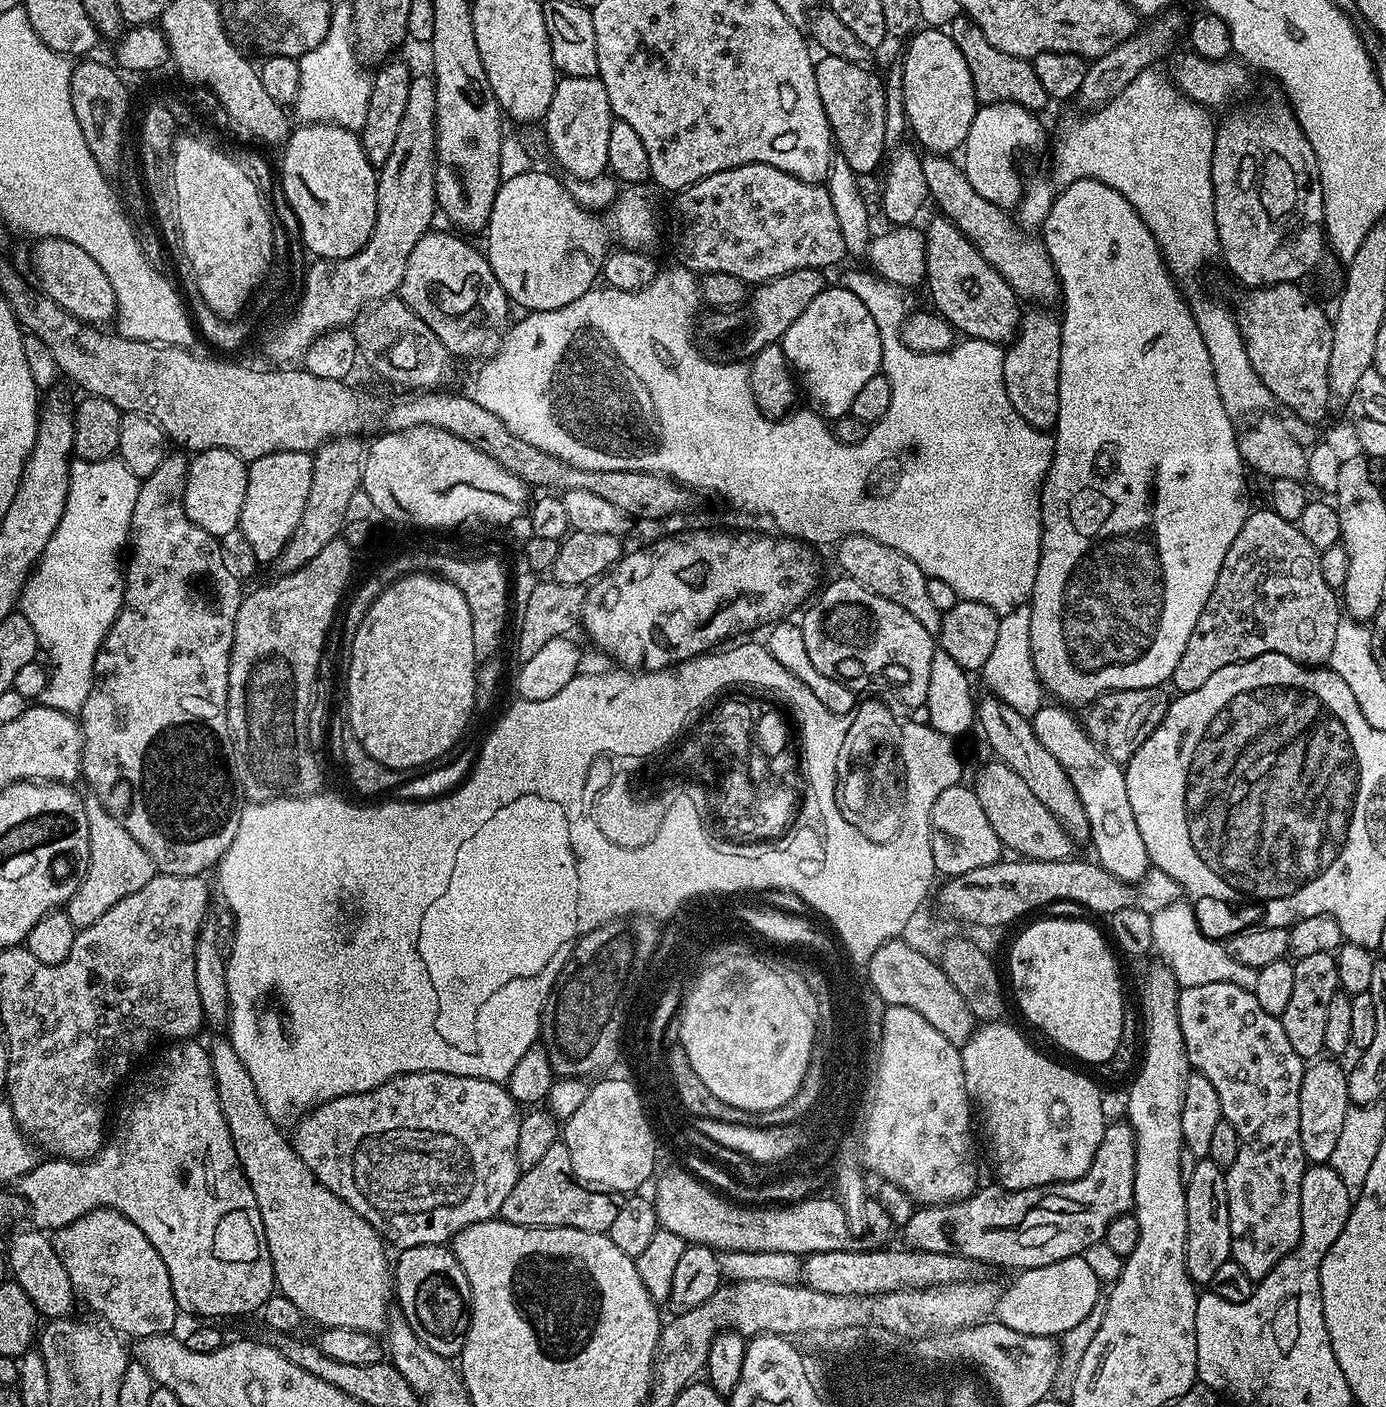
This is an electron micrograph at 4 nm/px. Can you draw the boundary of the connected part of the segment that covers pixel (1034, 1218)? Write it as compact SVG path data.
M1127 1122L1109 1123L1104 1129L1104 1141L1094 1154L1094 1162L1086 1174L1065 1184L1047 1184L1041 1188L1014 1190L993 1186L977 1187L965 1200L954 1200L950 1204L929 1204L920 1206L902 1226L904 1240L913 1252L930 1254L954 1254L962 1258L977 1260L980 1264L991 1266L1001 1264L1004 1268L1023 1270L1049 1266L1071 1256L1078 1256L1090 1246L1101 1243L1106 1234L1106 1226L1114 1218L1127 1216L1133 1211L1134 1166L1136 1165L1136 1139L1132 1126Z

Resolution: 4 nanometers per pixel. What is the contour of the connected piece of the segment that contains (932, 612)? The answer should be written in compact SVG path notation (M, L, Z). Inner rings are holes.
M846 536L835 545L836 560L845 577L849 580L856 580L862 586L866 586L874 594L882 594L882 598L890 598L890 602L898 602L906 614L914 614L922 626L933 634L939 633L942 613L934 607L931 598L926 590L928 577L924 571L906 554L886 546L869 536Z

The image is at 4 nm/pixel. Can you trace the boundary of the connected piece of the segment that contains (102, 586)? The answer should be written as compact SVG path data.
M119 458L110 460L72 460L68 471L68 497L58 522L58 530L46 542L46 550L40 563L24 584L18 612L30 622L37 635L43 655L48 655L50 679L46 690L38 698L39 703L54 710L78 714L90 698L92 682L96 679L94 662L110 626L124 605L124 573L120 551L125 551L130 537L130 518L134 514L134 502L138 502L141 477L134 475Z

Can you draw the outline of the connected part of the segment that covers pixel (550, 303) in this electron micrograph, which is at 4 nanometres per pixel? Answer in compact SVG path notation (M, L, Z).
M529 170L526 174L518 174L518 178L501 180L486 229L486 255L490 270L494 270L494 278L498 278L509 301L515 307L517 304L524 308L520 310L558 310L562 306L570 306L574 298L582 298L582 294L586 294L597 283L604 267L604 259L613 247L612 239L620 240L621 249L637 252L648 252L662 240L661 193L651 183L627 185L607 209L604 215L608 216L604 216L580 205L568 193L565 181L560 181L548 172L536 171Z

